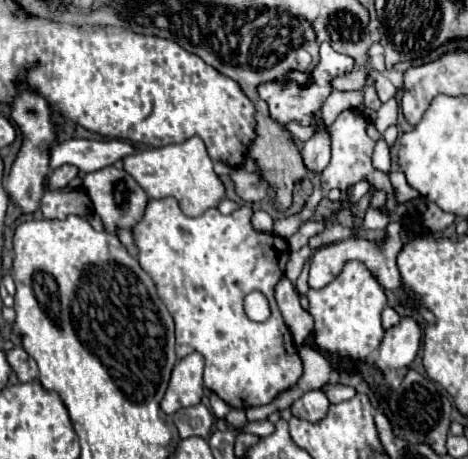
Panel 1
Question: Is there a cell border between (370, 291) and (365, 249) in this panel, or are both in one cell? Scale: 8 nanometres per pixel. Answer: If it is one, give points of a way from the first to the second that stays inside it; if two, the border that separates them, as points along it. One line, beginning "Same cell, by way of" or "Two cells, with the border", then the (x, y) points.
Two cells, with the border (330, 284), (341, 273), (347, 262), (359, 261), (364, 264), (364, 267), (368, 268), (373, 278), (384, 289)

